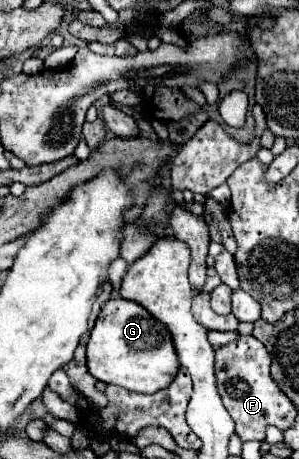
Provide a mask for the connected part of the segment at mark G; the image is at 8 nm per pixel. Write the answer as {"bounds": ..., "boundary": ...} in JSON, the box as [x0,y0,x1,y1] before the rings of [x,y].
{"bounds":[86,299,180,393],"boundary":[[[128,299],[106,301],[90,333],[86,357],[92,377],[108,385],[120,385],[138,393],[156,393],[166,389],[180,369],[170,331],[158,323],[142,305]]]}

